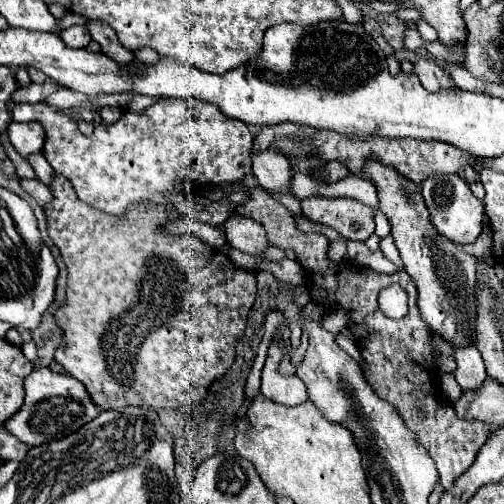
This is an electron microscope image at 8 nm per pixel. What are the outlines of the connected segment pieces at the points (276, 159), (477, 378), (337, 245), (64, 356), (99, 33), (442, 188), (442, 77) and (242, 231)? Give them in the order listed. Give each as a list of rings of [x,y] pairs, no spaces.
[[[267,148],[255,152],[251,158],[253,158],[253,174],[263,188],[275,192],[289,192],[291,164],[281,152]]]
[[[475,344],[459,346],[455,350],[455,360],[457,360],[457,370],[453,374],[459,382],[459,386],[463,390],[479,388],[479,384],[483,384],[483,380],[487,378],[487,372],[485,372],[483,358],[481,358],[479,350],[475,348]]]
[[[337,238],[337,240],[331,240],[329,242],[329,256],[331,260],[345,260],[347,258],[347,240],[345,238]]]
[[[59,174],[53,176],[49,190],[51,190],[53,198],[43,206],[45,216],[47,216],[47,230],[49,230],[51,240],[59,248],[61,258],[63,258],[67,272],[69,272],[67,298],[55,312],[55,320],[57,320],[59,328],[63,330],[63,340],[61,340],[61,346],[55,350],[55,360],[65,368],[65,372],[69,376],[73,376],[85,384],[93,402],[101,410],[121,410],[121,408],[125,408],[125,404],[135,404],[141,408],[163,408],[163,406],[165,408],[179,408],[179,406],[189,406],[189,404],[201,402],[207,396],[207,388],[211,386],[211,382],[215,378],[223,376],[229,370],[229,366],[235,362],[237,342],[245,332],[247,316],[249,316],[257,297],[255,272],[237,268],[229,256],[225,256],[217,248],[207,246],[195,234],[183,234],[183,236],[165,234],[163,228],[169,222],[169,218],[167,218],[167,212],[163,212],[163,208],[159,208],[159,204],[149,204],[147,208],[129,208],[129,212],[123,216],[107,216],[105,212],[99,212],[97,208],[83,204],[75,196],[71,182]]]
[[[87,20],[85,26],[89,28],[93,40],[101,44],[101,52],[105,52],[107,56],[111,56],[113,60],[117,60],[119,64],[123,65],[135,60],[133,53],[119,42],[115,30],[107,22],[103,22],[103,20]]]
[[[433,174],[421,186],[423,186],[423,198],[427,202],[431,220],[437,226],[437,230],[459,246],[475,242],[475,238],[481,234],[483,202],[471,192],[465,178],[461,178],[459,174]]]
[[[417,56],[417,60],[415,60],[413,66],[415,66],[417,78],[421,80],[421,84],[427,90],[437,92],[437,90],[453,90],[455,88],[453,80],[447,78],[447,74],[429,56]]]
[[[231,214],[225,220],[223,228],[225,228],[229,244],[233,244],[235,248],[239,248],[239,250],[243,250],[247,254],[261,254],[269,246],[263,226],[257,224],[251,218]]]

